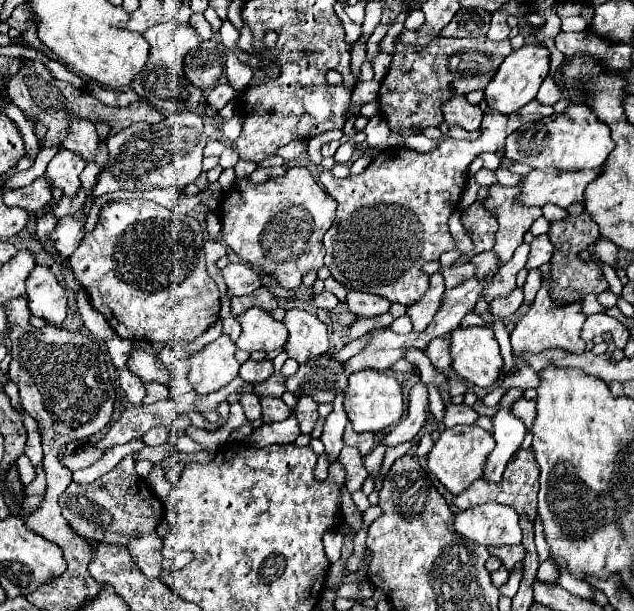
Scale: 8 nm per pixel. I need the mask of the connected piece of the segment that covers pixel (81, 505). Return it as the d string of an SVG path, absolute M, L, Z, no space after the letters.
M131 454L91 484L71 482L59 496L59 508L77 534L89 540L125 546L131 552L135 566L149 578L159 578L163 574L163 542L157 536L155 526L164 519L164 507L153 488L137 476Z

